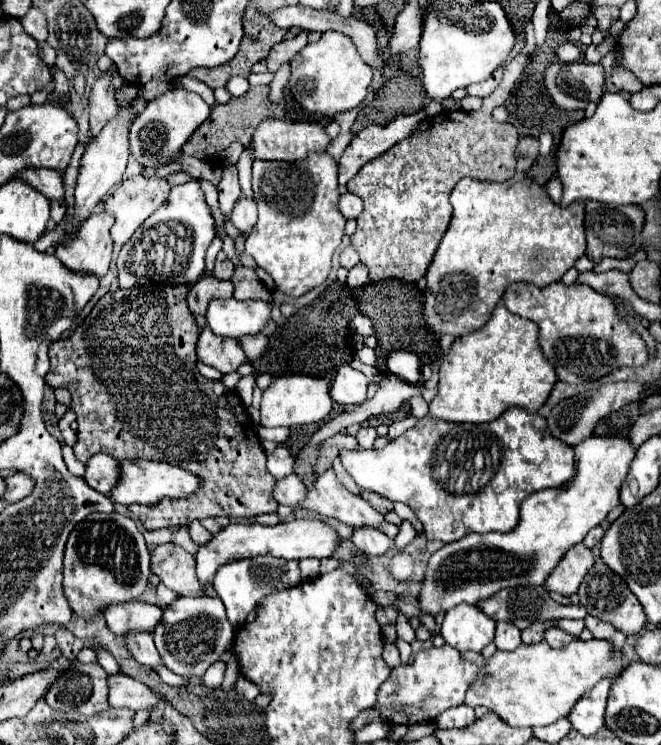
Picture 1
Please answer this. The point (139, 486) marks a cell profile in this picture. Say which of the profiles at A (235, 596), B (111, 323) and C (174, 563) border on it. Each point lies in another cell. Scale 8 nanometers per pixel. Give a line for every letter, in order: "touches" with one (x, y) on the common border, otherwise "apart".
A: apart
B: touches (174, 465)
C: apart

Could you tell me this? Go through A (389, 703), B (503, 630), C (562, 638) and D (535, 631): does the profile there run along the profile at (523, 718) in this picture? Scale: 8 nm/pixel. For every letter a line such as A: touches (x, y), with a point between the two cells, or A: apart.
A: touches (473, 681)
B: touches (510, 650)
C: touches (556, 648)
D: touches (533, 643)

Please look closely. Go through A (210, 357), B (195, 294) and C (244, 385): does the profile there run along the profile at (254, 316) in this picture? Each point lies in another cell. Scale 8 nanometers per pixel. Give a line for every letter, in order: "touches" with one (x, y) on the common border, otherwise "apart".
A: touches (220, 334)
B: touches (215, 298)
C: apart

